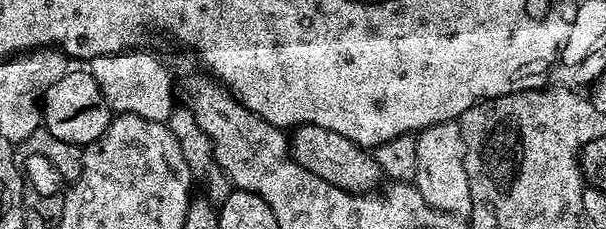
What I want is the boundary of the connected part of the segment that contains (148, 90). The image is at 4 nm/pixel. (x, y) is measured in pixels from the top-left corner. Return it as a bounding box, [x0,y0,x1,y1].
[88,49,176,123]

